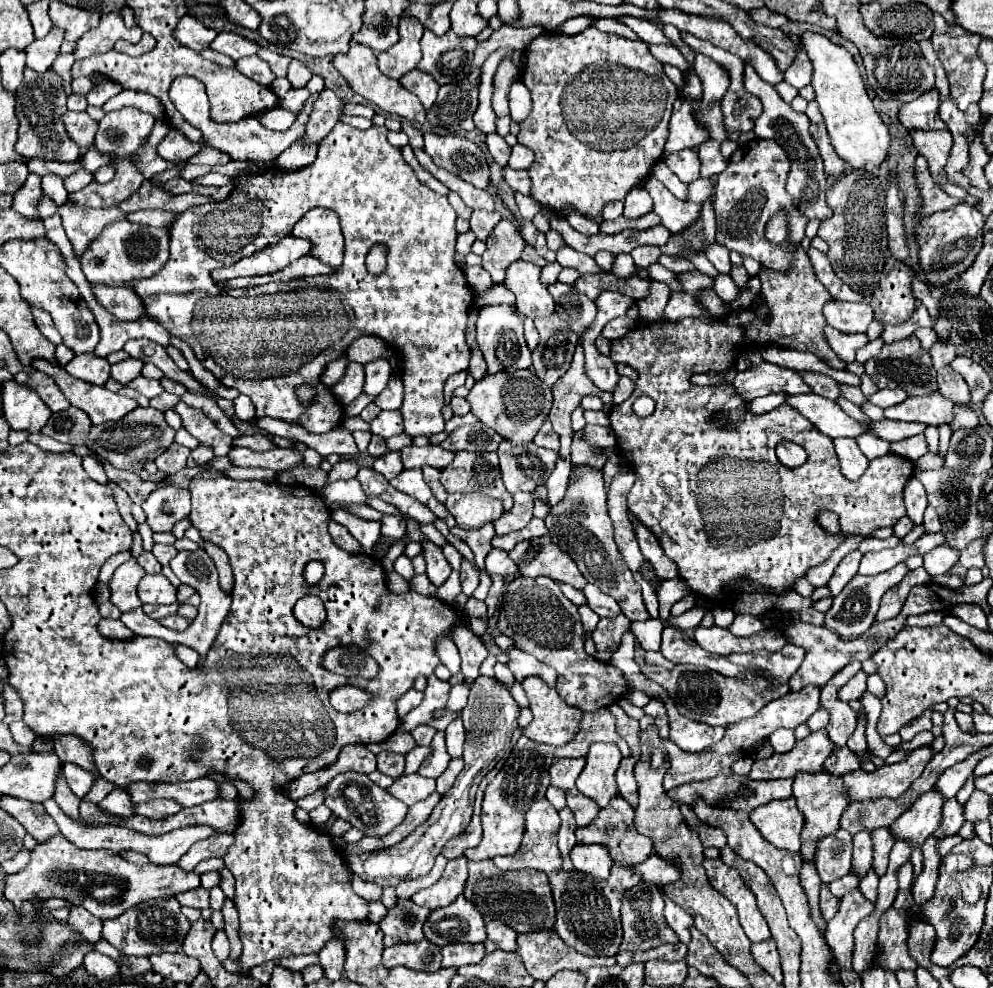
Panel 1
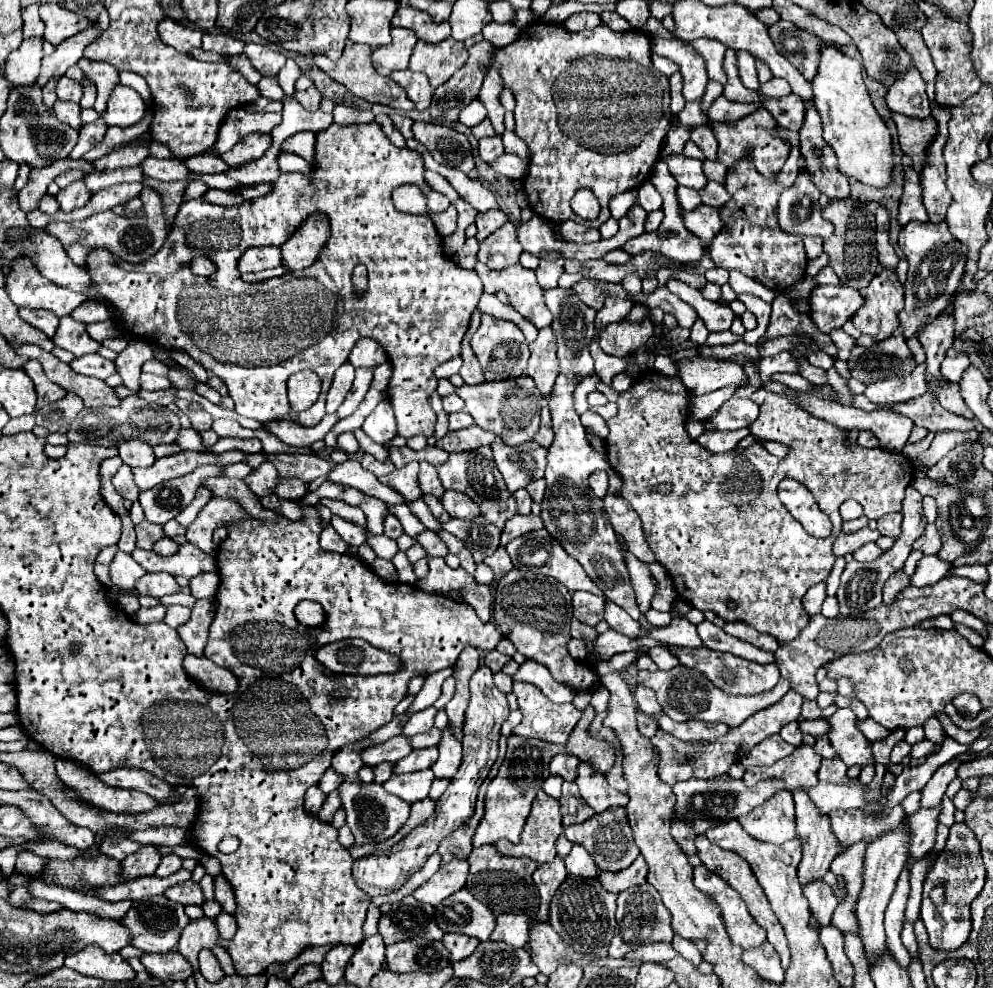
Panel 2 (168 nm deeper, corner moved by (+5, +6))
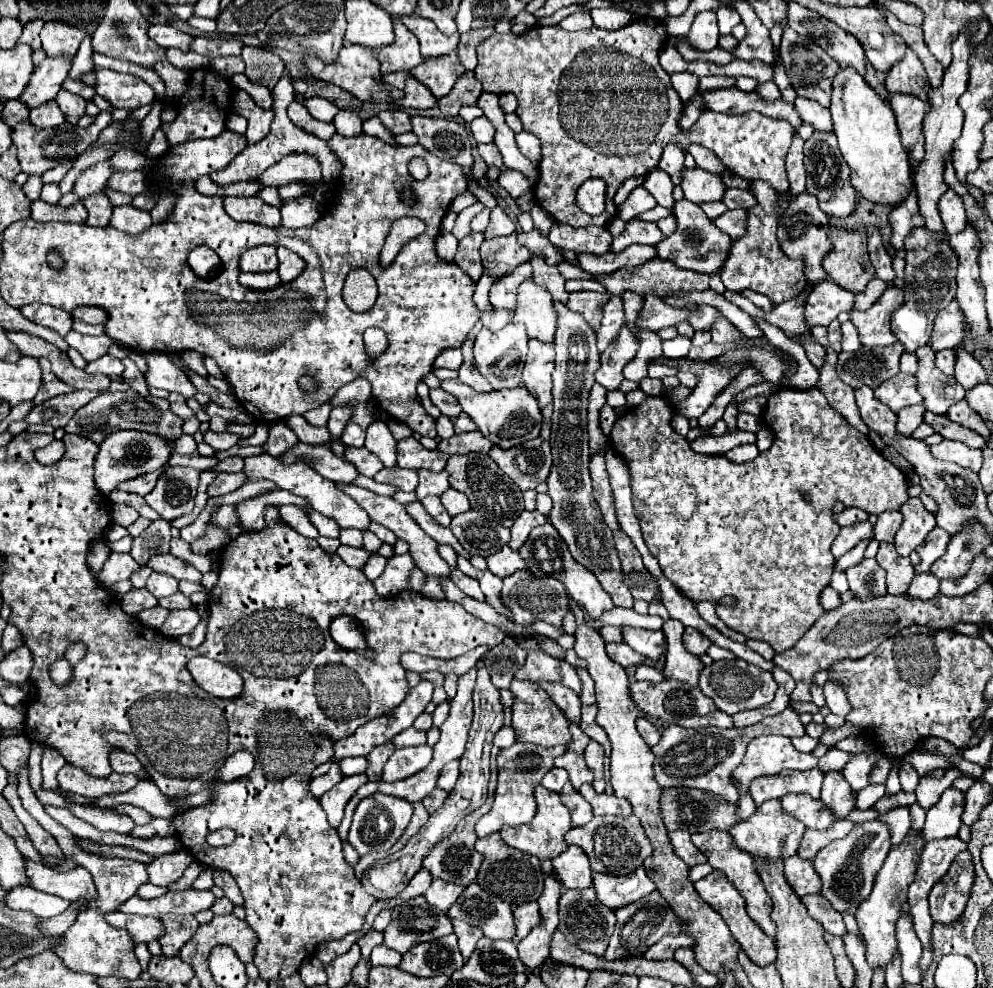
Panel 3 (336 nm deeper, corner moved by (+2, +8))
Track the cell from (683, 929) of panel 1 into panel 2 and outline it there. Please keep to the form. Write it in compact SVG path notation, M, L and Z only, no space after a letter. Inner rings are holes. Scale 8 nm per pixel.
M674 935L674 939L672 939L672 947L674 947L684 959L688 959L692 965L698 965L698 963L700 963L700 953L698 953L696 945L690 943L688 939L682 939L680 935Z

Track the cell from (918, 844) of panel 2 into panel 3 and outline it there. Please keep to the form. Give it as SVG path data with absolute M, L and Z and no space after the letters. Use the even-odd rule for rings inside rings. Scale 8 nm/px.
M921 833L915 839L905 837L905 841L891 849L883 867L877 873L875 879L875 887L869 895L867 901L863 901L857 909L857 923L859 929L867 941L867 961L871 965L871 969L875 967L883 967L889 963L889 959L893 957L893 953L897 951L897 939L895 939L895 923L901 917L901 907L907 901L907 889L913 883L915 871L917 871L917 863L919 863L919 851L921 851L923 839Z

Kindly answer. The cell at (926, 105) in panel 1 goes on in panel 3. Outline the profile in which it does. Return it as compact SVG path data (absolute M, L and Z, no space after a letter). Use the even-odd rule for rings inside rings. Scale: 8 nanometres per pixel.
M909 47L905 57L897 65L893 65L893 69L889 69L885 87L889 93L909 93L927 101L927 93L931 85L919 57Z

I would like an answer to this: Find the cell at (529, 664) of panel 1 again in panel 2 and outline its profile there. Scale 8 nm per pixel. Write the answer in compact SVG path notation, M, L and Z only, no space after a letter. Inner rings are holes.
M526 659L512 679L536 685L554 703L570 703L574 699L574 695L576 695L570 687L564 687L562 683L554 681L554 677L550 675L550 671L544 665L540 665L538 661ZM558 691L562 691L562 695L558 695Z

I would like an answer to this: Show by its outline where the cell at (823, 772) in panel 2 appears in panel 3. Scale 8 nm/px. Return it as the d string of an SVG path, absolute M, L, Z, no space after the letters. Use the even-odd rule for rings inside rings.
M837 771L825 773L821 801L825 803L827 809L831 809L833 817L837 817L837 819L845 819L851 813L851 809L855 807L853 789L845 781L845 777Z

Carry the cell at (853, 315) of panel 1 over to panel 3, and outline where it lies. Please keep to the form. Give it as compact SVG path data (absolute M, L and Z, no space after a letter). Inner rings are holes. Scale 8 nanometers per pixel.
M831 281L819 283L811 289L807 305L805 305L805 319L807 325L829 325L841 311L851 311L855 295L837 287Z

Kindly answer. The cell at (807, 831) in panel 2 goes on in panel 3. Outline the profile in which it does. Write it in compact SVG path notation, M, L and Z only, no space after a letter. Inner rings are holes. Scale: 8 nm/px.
M797 855L785 859L785 879L797 893L797 897L813 895L821 889L821 879L815 873L811 861L803 861Z

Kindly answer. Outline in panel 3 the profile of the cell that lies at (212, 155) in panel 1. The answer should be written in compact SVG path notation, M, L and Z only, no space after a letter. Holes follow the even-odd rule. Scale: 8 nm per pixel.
M233 113L233 115L229 115L229 119L227 119L227 129L229 131L235 131L235 133L245 133L245 127L247 127L247 121L245 121L245 117L241 117L241 115L237 115L237 113Z

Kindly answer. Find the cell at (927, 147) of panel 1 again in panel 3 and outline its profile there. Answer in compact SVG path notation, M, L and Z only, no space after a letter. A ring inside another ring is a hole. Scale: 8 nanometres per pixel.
M891 93L887 103L891 105L891 109L897 115L897 125L901 131L901 141L903 147L907 149L909 157L913 161L921 161L923 159L923 117L929 111L929 103L917 99L917 97L909 97L905 93Z

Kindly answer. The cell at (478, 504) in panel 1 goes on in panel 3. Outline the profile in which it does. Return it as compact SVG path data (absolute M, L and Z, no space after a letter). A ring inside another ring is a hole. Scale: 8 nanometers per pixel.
M451 487L441 495L441 503L443 503L443 507L447 509L447 513L449 513L451 517L455 517L455 515L459 515L459 513L463 513L463 511L469 509L467 497L465 497L463 493L451 489Z

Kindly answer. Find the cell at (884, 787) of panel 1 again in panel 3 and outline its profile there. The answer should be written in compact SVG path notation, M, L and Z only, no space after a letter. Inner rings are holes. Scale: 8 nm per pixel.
M789 793L781 799L781 807L795 819L799 819L801 823L805 823L805 827L809 829L827 829L829 825L833 825L837 819L829 813L829 809L825 809L823 801L815 801L809 795L797 795L797 793Z

